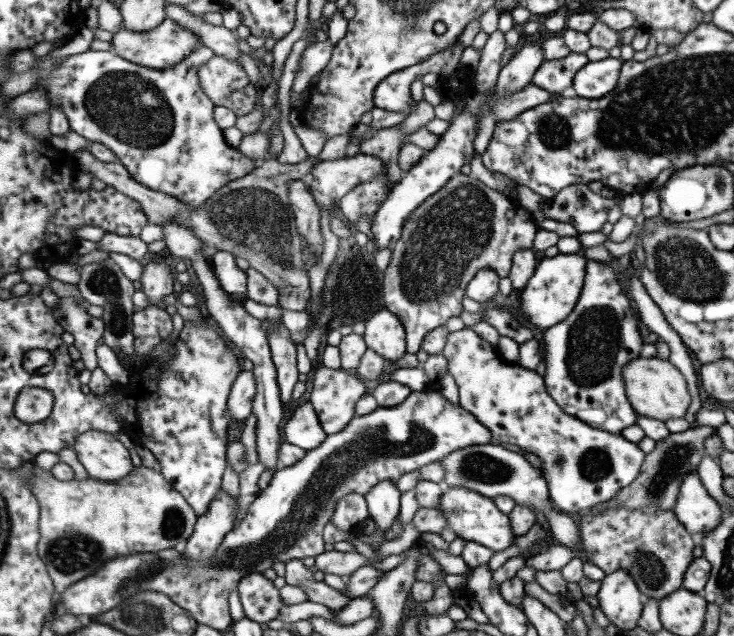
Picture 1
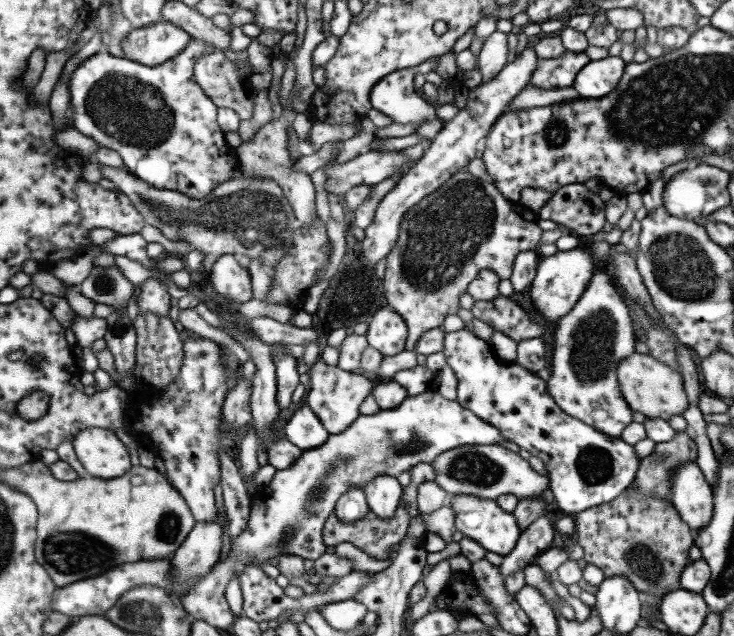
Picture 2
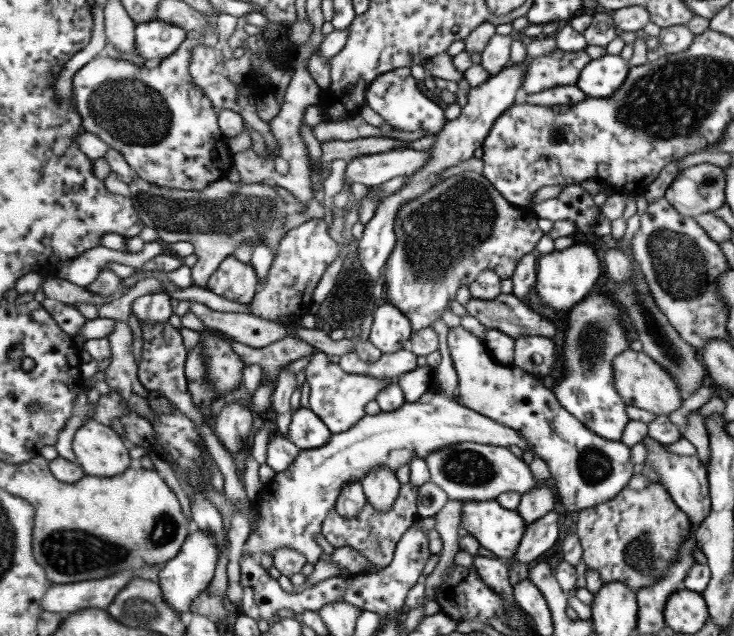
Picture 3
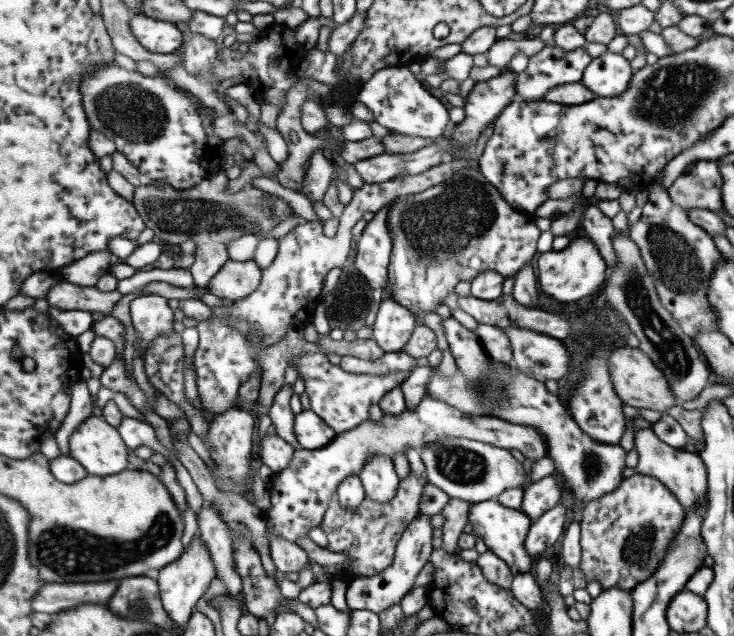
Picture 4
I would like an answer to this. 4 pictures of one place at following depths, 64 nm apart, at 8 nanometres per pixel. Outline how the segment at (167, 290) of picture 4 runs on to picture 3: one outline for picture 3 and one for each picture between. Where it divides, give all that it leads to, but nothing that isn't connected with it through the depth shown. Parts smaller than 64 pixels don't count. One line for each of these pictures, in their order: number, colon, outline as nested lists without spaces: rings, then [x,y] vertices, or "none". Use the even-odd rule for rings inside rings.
3: [[[143,278],[135,286],[131,286],[125,292],[125,296],[121,296],[117,300],[111,300],[109,304],[101,306],[97,310],[97,314],[99,314],[99,318],[111,318],[111,320],[123,320],[123,322],[127,322],[129,316],[131,316],[131,312],[133,312],[135,300],[141,298],[141,296],[147,296],[147,294],[157,294],[157,292],[167,294],[165,288],[161,288],[161,282],[157,282],[155,278]]]

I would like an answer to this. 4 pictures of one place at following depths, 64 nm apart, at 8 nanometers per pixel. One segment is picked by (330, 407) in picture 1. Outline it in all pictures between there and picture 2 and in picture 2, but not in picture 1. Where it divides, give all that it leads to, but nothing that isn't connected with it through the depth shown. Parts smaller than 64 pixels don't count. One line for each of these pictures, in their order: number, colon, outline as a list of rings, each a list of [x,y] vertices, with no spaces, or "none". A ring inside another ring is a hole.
2: [[[323,356],[319,358],[319,362],[315,366],[311,366],[309,370],[309,378],[311,378],[311,398],[309,398],[309,406],[319,414],[319,418],[323,420],[325,428],[331,434],[339,434],[345,432],[357,418],[359,418],[359,406],[367,396],[373,396],[373,388],[371,384],[377,384],[375,378],[369,378],[365,374],[353,374],[353,372],[345,372],[339,366],[331,366],[323,360]]]

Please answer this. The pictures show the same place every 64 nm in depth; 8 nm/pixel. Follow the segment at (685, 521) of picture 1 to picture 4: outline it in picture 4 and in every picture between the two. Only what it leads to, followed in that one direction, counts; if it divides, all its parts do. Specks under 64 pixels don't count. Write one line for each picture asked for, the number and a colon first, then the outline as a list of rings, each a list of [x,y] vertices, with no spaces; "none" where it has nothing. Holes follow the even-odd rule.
2: [[[695,460],[675,468],[671,478],[671,506],[693,534],[711,522],[713,490]]]
3: [[[645,436],[641,442],[647,444],[647,460],[643,462],[643,466],[649,466],[651,470],[655,470],[659,474],[661,486],[669,492],[671,502],[685,514],[687,522],[697,528],[709,512],[707,468],[703,466],[703,462],[697,456],[679,456],[679,454],[675,456],[673,452],[665,450],[665,446],[659,444],[657,440],[653,440],[651,436]]]
4: [[[651,428],[647,430],[637,430],[635,432],[635,450],[639,454],[639,462],[635,470],[643,476],[653,476],[657,478],[677,500],[677,504],[683,510],[693,510],[701,504],[701,498],[707,498],[707,470],[699,454],[683,452],[677,450],[665,442],[661,442]]]

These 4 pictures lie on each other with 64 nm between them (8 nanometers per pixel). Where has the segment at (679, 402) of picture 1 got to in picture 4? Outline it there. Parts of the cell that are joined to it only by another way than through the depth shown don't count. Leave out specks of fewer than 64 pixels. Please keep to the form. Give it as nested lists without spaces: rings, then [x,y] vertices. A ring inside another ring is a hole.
[[[617,346],[609,360],[607,360],[609,376],[613,382],[613,390],[623,400],[623,406],[633,406],[633,408],[649,408],[649,410],[659,410],[665,412],[671,406],[677,406],[677,400],[671,392],[671,386],[663,372],[639,350],[639,348],[629,348],[629,346]]]

